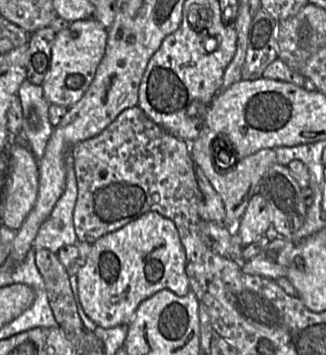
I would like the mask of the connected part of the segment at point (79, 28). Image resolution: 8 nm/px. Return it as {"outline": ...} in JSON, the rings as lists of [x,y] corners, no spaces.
{"outline":[[[94,17],[70,22],[55,34],[50,69],[41,84],[47,102],[69,108],[81,99],[105,53],[107,38],[108,29]]]}

